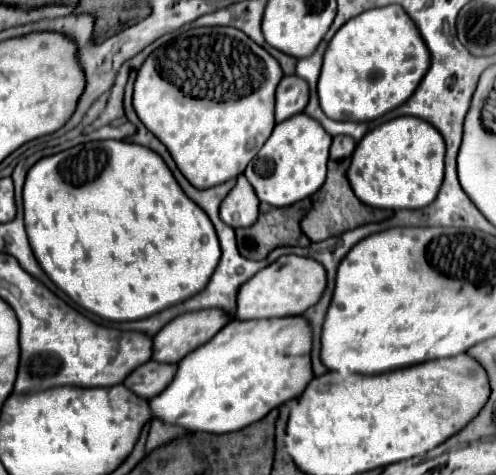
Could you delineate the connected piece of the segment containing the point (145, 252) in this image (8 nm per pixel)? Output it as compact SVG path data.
M88 141L88 143L76 145L72 149L66 149L62 153L40 159L26 175L24 223L26 223L26 233L28 233L30 247L34 251L34 257L38 259L44 273L52 279L52 283L58 289L62 289L76 305L80 305L86 311L90 311L102 319L108 319L108 321L146 319L146 317L152 317L176 303L190 299L192 295L200 293L208 285L208 281L220 261L218 237L216 237L216 231L214 231L208 215L204 215L204 211L200 211L200 207L196 207L196 203L192 203L192 199L188 199L184 195L184 191L176 183L172 171L166 167L164 159L156 151L152 151L144 145L126 143L126 141Z

